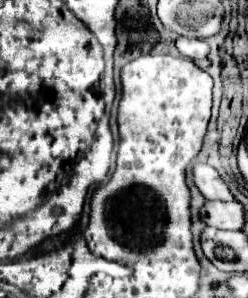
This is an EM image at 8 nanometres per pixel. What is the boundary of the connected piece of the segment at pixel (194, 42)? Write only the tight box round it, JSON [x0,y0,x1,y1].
[177,38,211,60]

